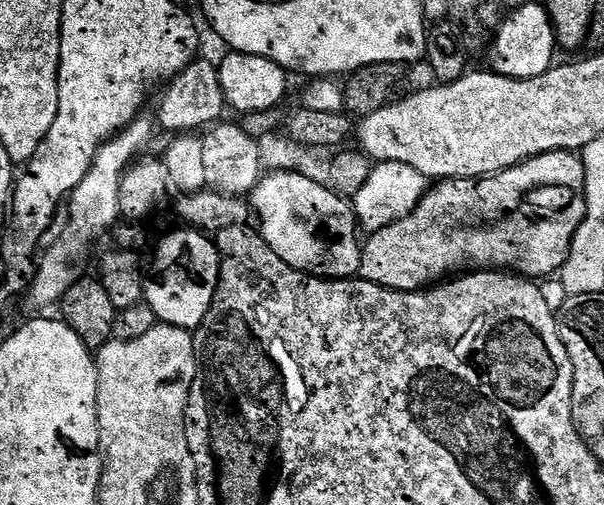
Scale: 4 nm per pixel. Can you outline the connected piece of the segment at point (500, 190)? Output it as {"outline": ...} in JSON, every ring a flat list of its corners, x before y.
{"outline":[[554,150,548,154,538,154,536,158,529,158,518,166,510,166,500,174,484,176,482,178,444,178,436,181,423,195,413,212,385,228,374,231,368,242,361,246,359,259,359,274,367,282,375,282,379,286,385,286,389,290,422,290,446,279,448,276,462,276,468,272,481,270,493,270,496,272,514,272,520,276,526,276,532,280,543,280,556,272,562,271,563,263,567,261,567,253,571,250,571,241,577,232,577,228,583,223,587,214,587,193,585,192,585,168,582,157,578,153,569,150]]}

